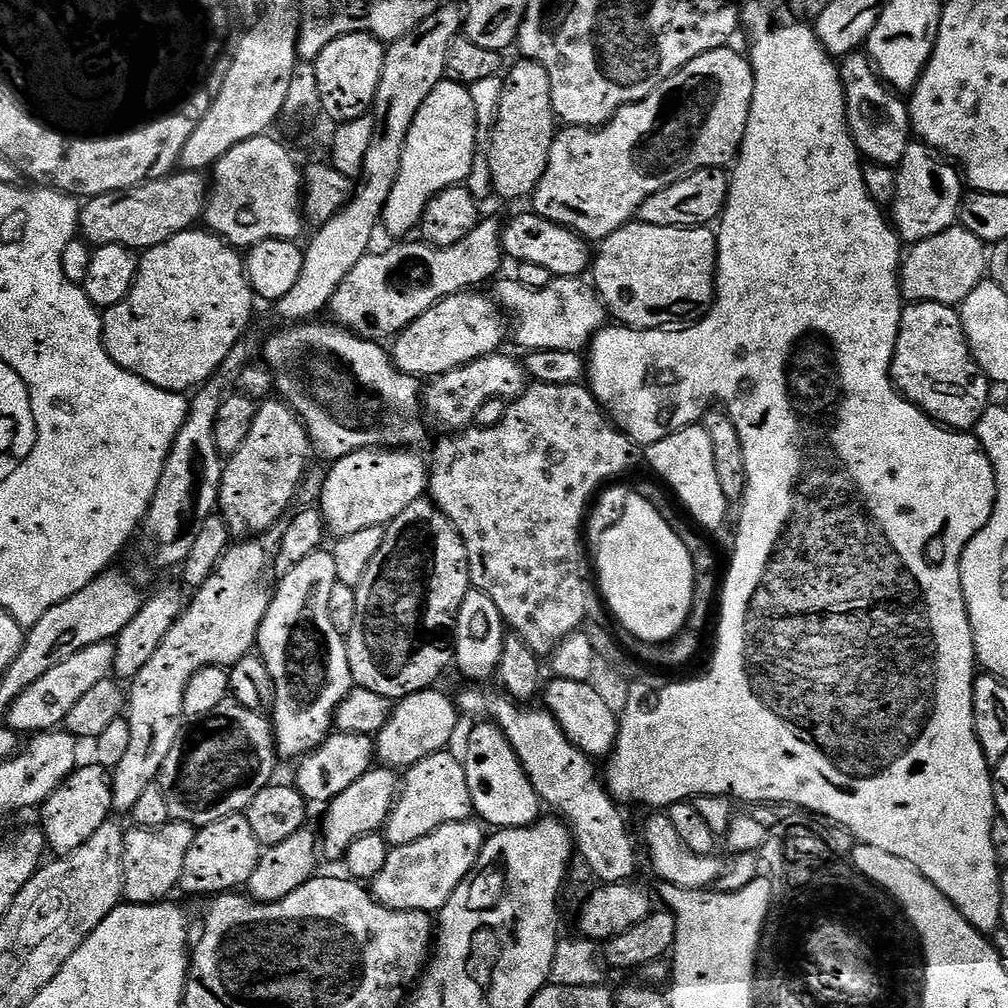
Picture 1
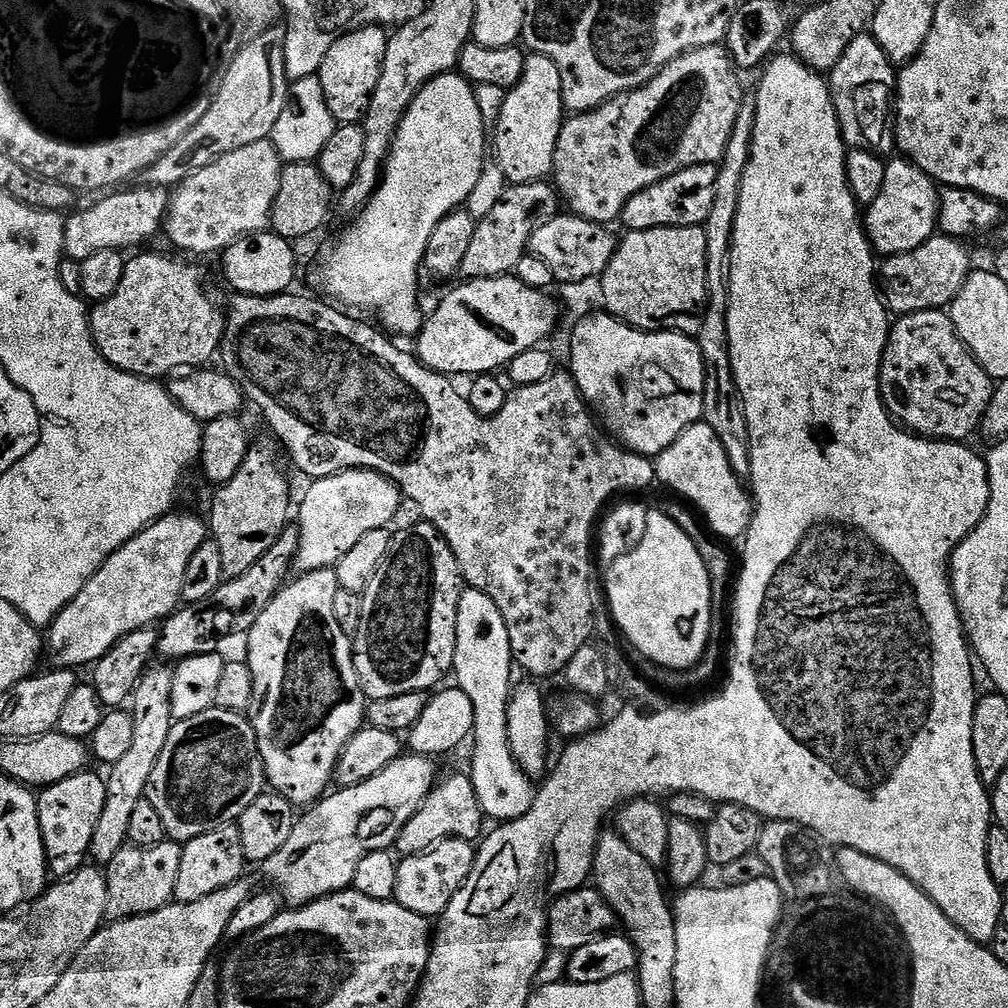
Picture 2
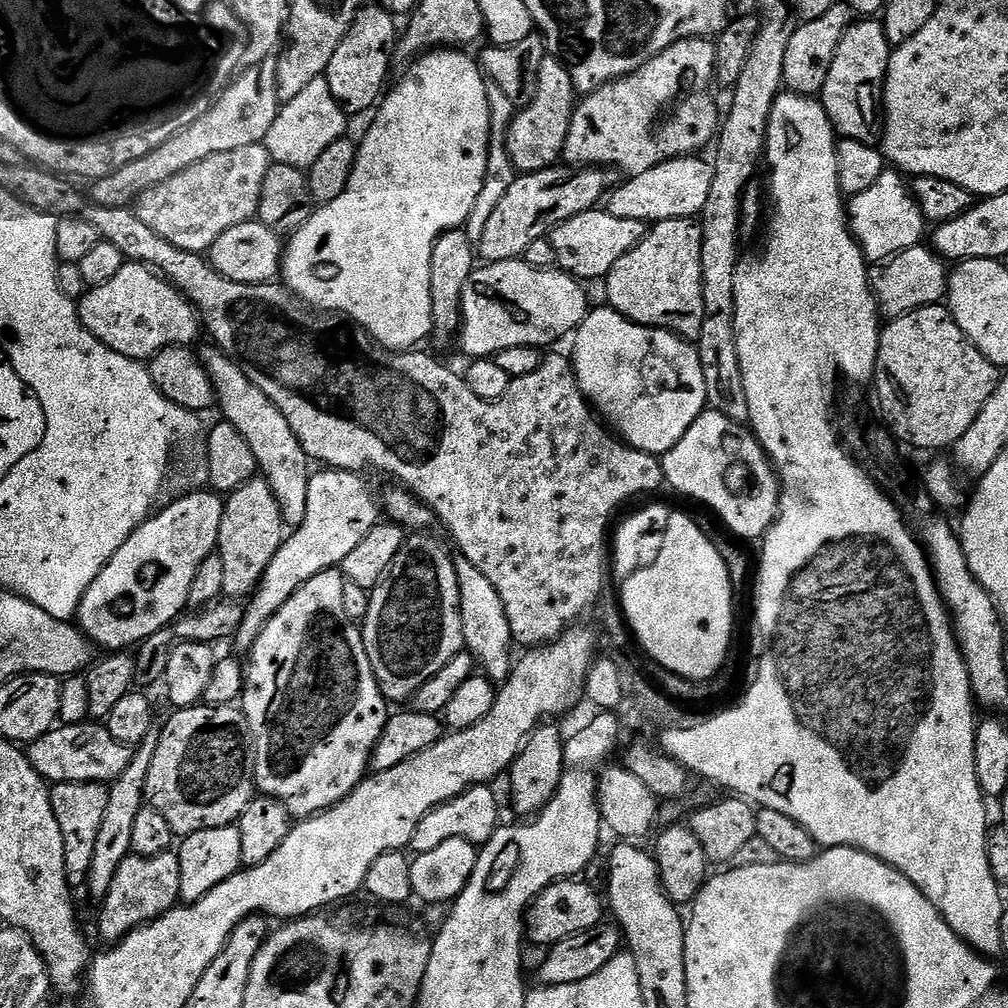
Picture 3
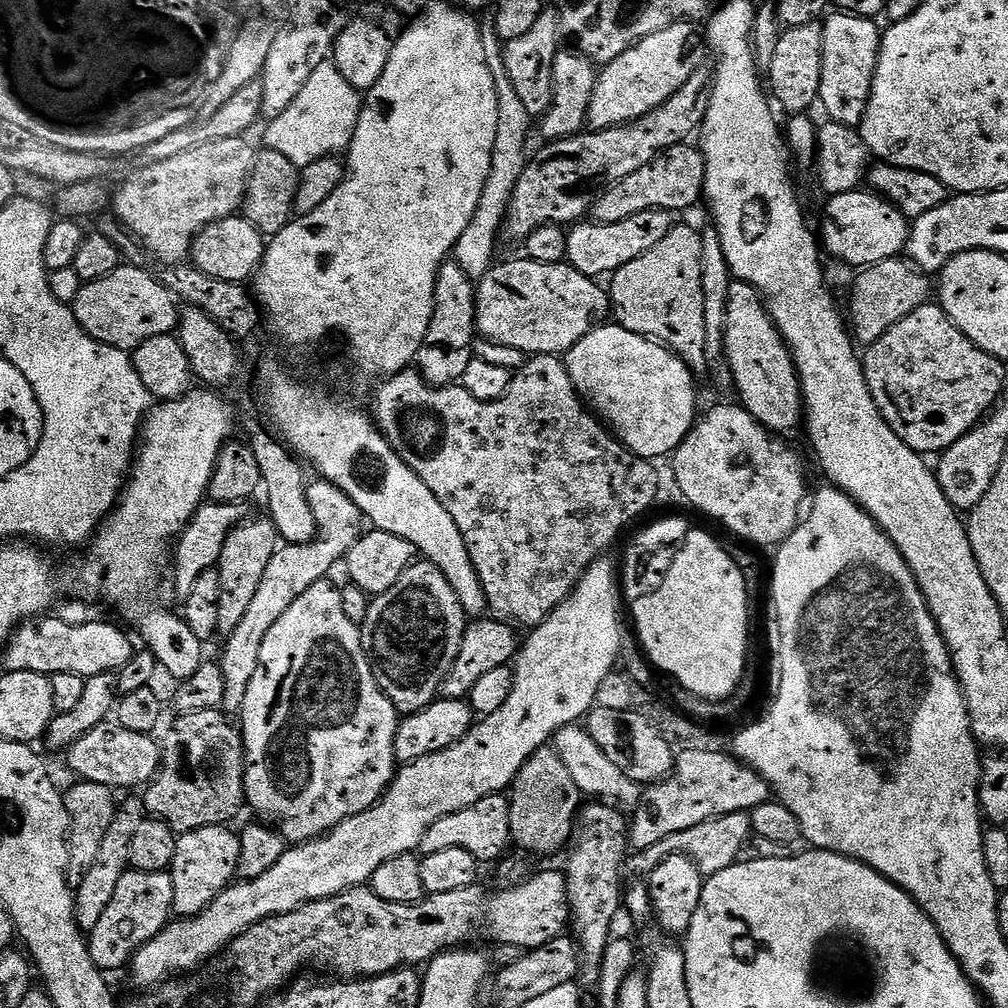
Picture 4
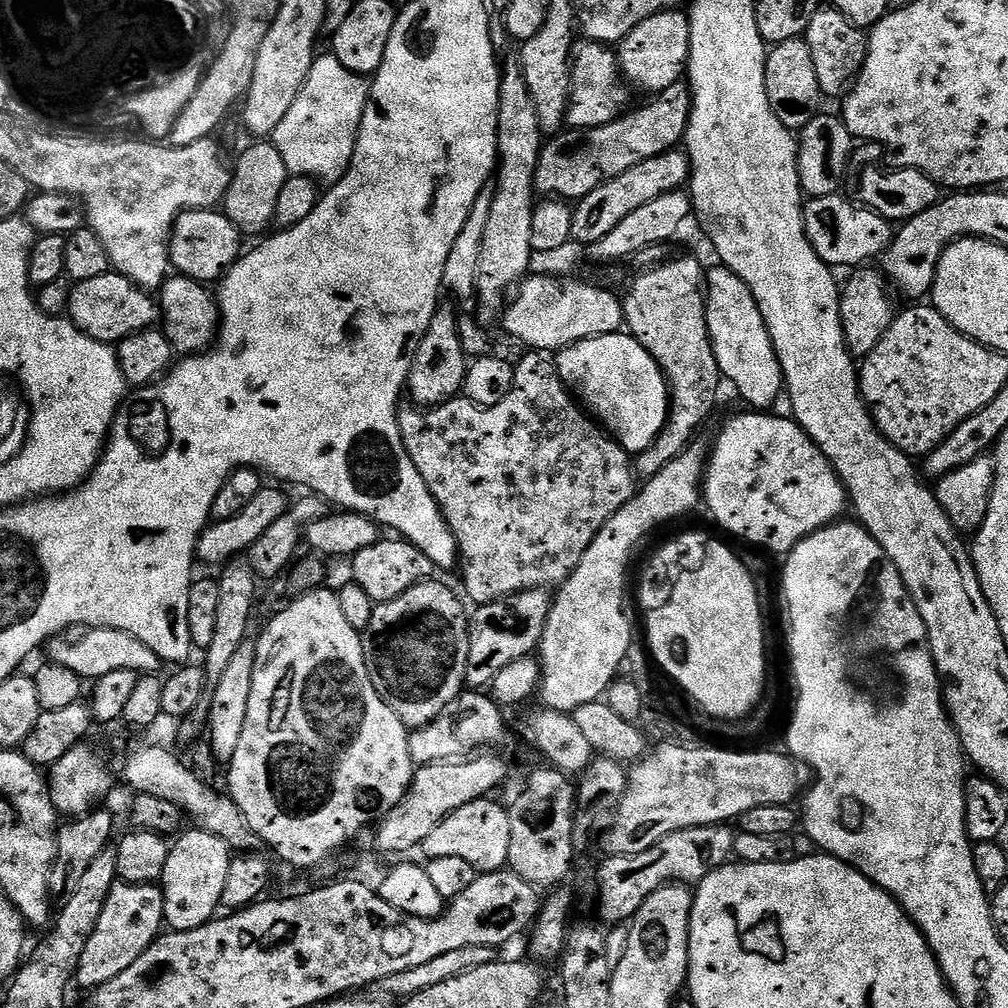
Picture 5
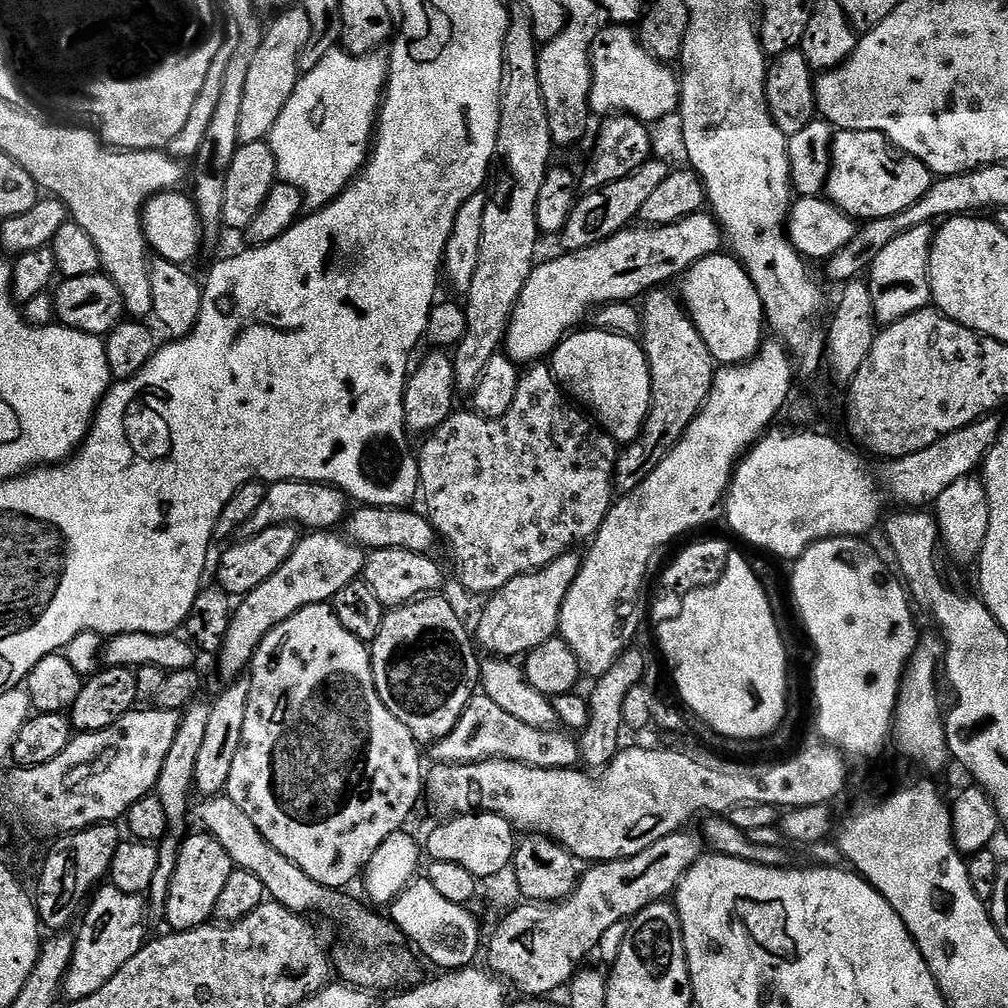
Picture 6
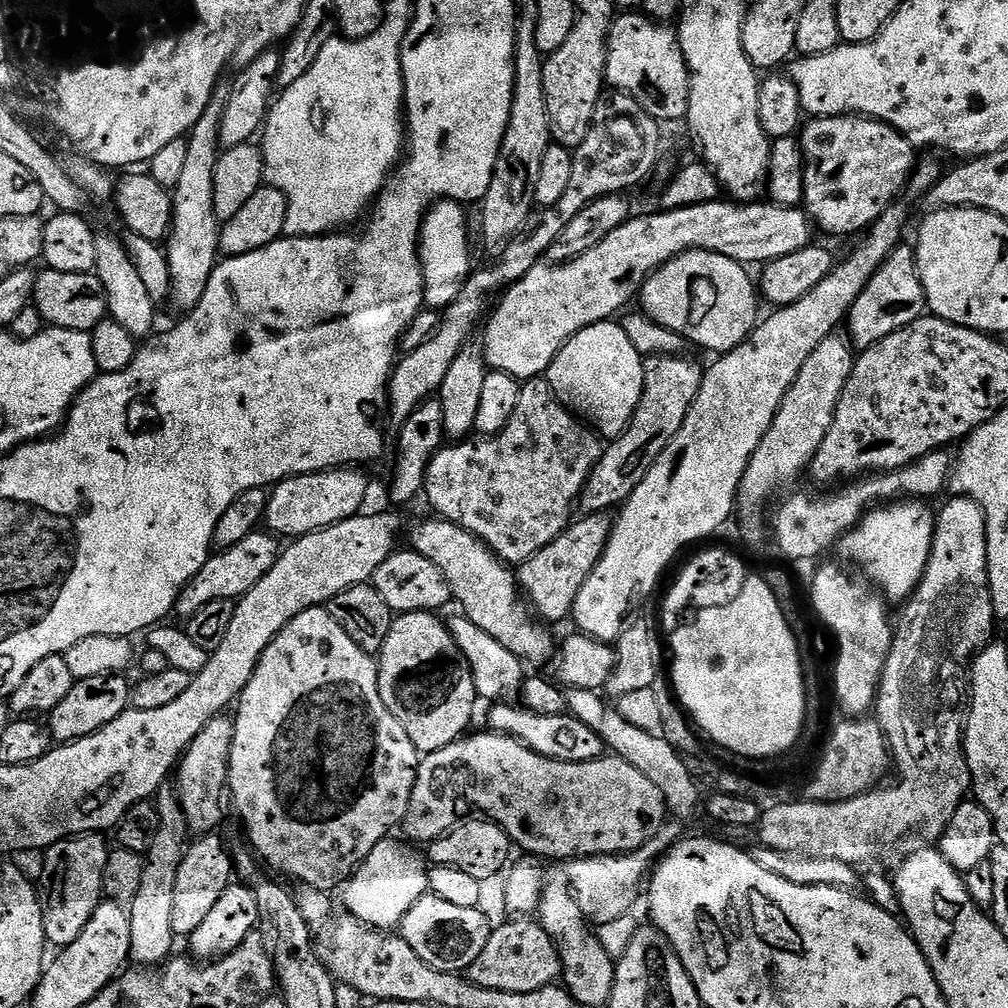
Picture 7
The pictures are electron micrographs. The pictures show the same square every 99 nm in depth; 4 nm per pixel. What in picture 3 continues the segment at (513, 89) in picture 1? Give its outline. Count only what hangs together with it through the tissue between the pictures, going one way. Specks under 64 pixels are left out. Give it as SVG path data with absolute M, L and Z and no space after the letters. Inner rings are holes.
M545 55L538 70L536 92L528 104L523 105L508 127L508 153L517 173L537 172L553 167L563 157L568 123L578 103L578 93L572 84L568 67L555 56Z

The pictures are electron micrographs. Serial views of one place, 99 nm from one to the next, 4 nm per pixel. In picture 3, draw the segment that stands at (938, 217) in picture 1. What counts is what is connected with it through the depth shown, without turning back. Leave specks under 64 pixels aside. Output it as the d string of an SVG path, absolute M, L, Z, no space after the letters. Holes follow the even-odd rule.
M886 170L878 178L878 182L870 186L870 190L862 190L862 194L847 201L848 227L869 265L883 265L892 257L917 247L923 241L920 239L924 236L926 221L920 213L920 205L916 202L913 189L907 182L909 183L899 171Z

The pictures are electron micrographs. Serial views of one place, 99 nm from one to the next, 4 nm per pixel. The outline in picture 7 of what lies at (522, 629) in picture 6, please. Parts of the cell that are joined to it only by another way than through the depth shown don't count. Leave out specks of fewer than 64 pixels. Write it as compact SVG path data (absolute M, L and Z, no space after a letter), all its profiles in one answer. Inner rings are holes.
M608 512L581 515L573 519L568 528L562 534L558 534L554 542L550 542L550 546L542 546L542 550L538 550L534 558L515 569L520 591L526 597L531 611L541 621L552 625L559 620L567 621L571 617L578 590L586 586L586 578L590 578L594 566L598 566L612 533L613 523L613 517Z

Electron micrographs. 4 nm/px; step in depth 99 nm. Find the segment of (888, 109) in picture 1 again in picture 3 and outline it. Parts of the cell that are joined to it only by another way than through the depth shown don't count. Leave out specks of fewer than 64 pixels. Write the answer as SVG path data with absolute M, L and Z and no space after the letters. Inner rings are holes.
M876 18L857 19L842 34L838 48L834 50L834 62L830 62L830 74L826 74L826 86L822 86L818 97L837 137L863 144L877 143L878 136L872 133L872 127L875 124L877 127L882 120L884 79L892 49L883 23Z

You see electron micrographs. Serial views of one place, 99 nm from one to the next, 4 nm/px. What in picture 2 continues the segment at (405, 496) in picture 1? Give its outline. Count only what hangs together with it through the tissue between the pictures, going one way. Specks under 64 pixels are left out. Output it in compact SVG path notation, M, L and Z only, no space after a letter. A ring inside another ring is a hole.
M353 466L349 472L338 470L333 476L324 476L307 486L304 501L298 504L300 546L296 551L294 568L300 574L323 568L335 569L342 554L349 552L362 539L362 534L388 528L400 512L400 486L389 476L371 468Z

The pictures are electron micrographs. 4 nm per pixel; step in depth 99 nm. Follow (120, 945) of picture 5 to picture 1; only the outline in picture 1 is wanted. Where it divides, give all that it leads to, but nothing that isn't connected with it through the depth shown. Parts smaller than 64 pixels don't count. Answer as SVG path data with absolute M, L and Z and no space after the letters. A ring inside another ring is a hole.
M169 822L158 826L157 828L137 828L135 826L129 827L124 834L124 853L122 854L122 882L124 883L123 899L130 904L155 904L157 902L164 902L169 899L168 896L173 891L177 891L180 883L180 875L182 874L182 862L186 862L186 850L190 850L190 842L194 842L197 829L191 824L181 824L179 822Z

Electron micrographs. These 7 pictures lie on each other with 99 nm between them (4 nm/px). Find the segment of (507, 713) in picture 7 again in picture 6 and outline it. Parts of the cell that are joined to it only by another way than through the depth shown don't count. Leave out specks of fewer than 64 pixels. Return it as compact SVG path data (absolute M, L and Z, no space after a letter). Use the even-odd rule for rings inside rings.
M483 694L473 695L466 710L462 710L454 730L450 730L446 738L431 745L430 752L436 764L517 760L535 768L574 768L581 763L579 743L567 731L526 726L526 722L518 722L514 714L506 714L502 706L497 706L490 697Z

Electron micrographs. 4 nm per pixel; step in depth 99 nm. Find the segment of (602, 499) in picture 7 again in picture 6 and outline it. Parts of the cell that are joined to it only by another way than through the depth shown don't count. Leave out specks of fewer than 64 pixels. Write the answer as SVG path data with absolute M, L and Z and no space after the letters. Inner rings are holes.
M653 290L642 300L642 347L648 357L652 379L652 405L639 438L632 444L623 445L622 451L617 455L614 488L620 494L633 492L638 486L642 486L642 482L646 482L646 478L658 467L662 458L666 458L668 451L680 441L682 434L686 434L690 422L694 422L694 418L702 410L718 371L718 365L708 352L706 342L702 342L702 334L698 334L698 330L692 325L677 293L664 291L668 290Z

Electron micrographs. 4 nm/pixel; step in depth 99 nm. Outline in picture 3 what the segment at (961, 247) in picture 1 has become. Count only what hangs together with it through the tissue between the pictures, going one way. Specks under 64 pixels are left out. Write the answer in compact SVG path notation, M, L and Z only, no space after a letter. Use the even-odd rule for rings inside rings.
M917 246L892 257L874 276L874 295L880 316L896 320L919 308L941 303L948 291L950 275L949 269L944 267L945 261L928 246Z

